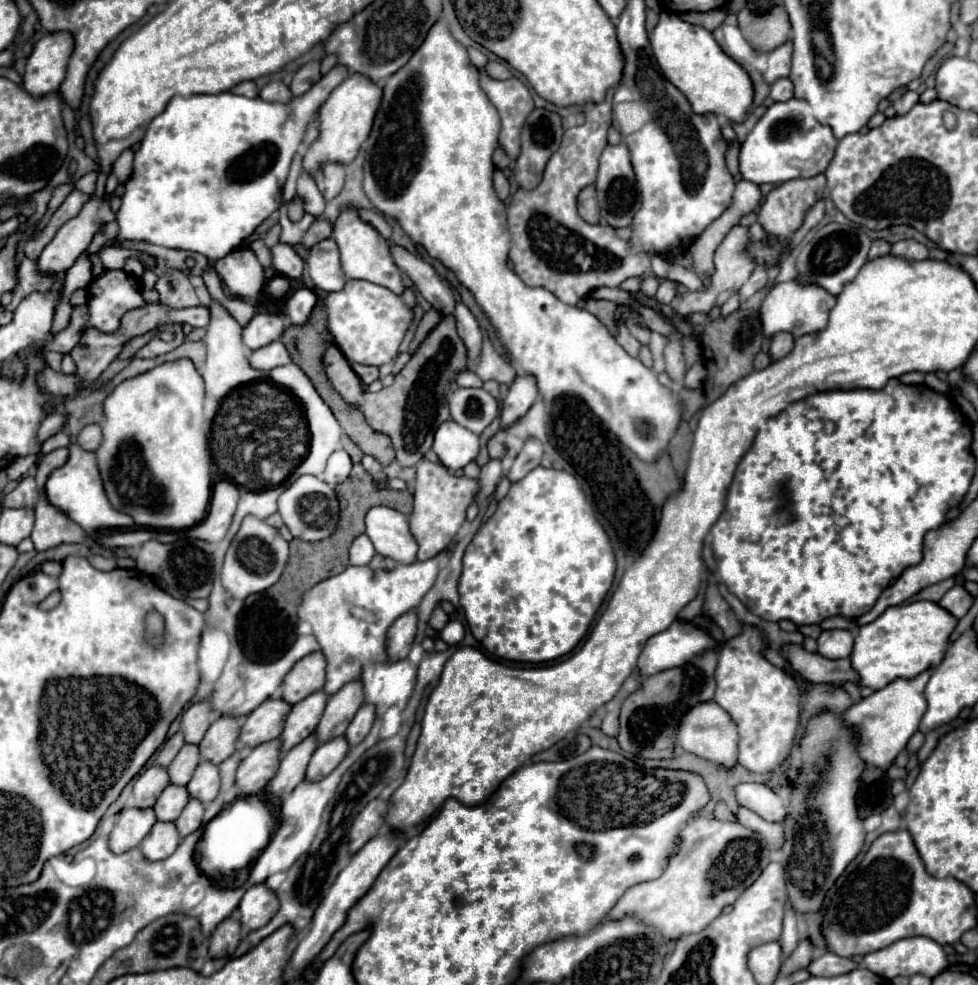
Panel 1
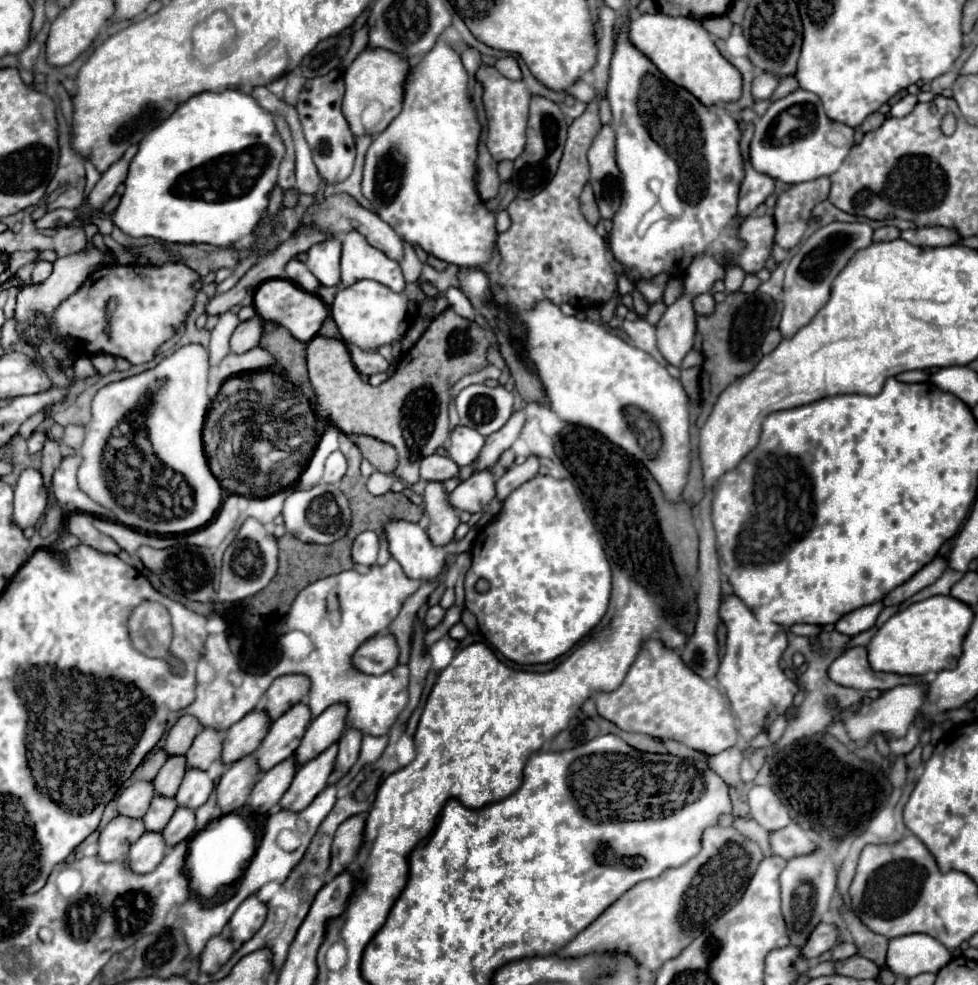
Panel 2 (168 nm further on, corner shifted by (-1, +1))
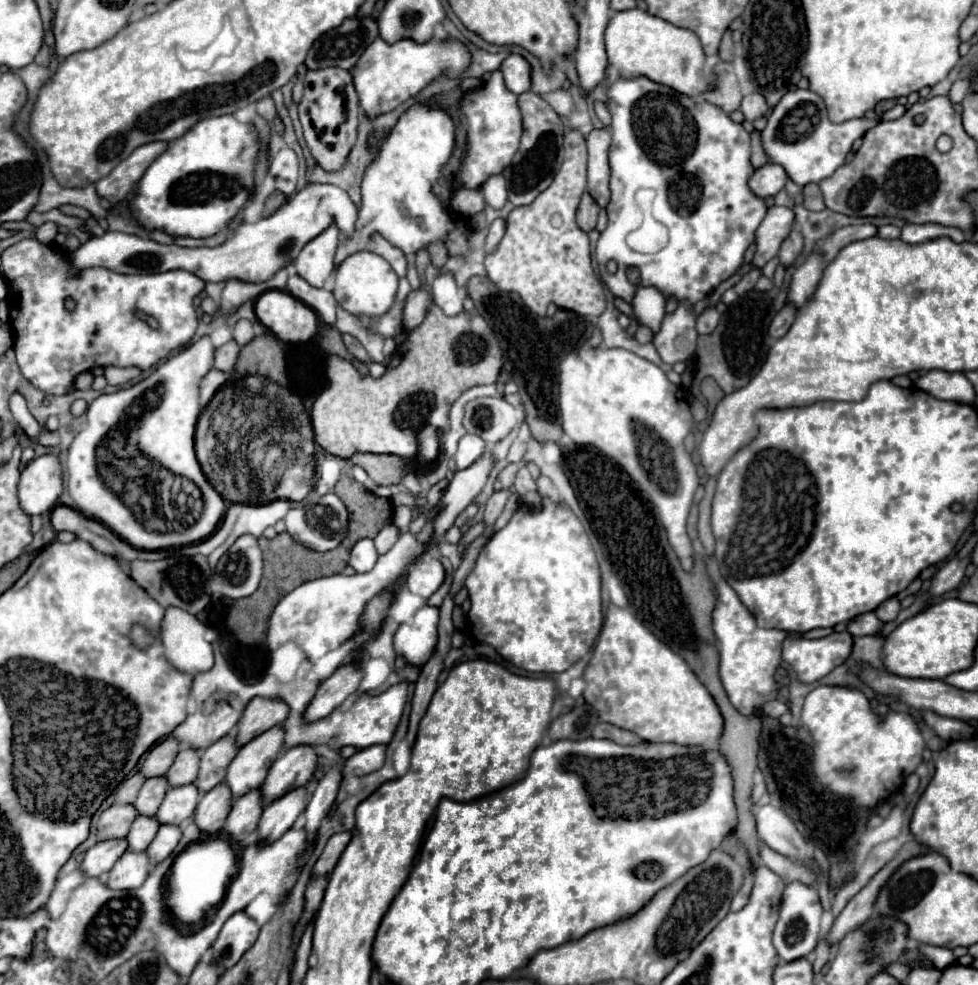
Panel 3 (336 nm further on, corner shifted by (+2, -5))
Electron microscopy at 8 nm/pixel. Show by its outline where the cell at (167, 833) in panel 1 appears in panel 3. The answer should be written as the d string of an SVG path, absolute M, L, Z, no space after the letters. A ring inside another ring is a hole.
M127 850L115 864L115 868L111 868L109 872L109 880L107 886L115 888L115 890L123 890L123 888L139 888L151 870L151 862L147 862L147 852L131 852Z

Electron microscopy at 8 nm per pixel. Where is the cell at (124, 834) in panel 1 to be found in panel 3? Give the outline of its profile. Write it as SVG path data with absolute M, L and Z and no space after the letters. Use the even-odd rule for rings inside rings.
M113 838L107 842L97 842L87 850L85 860L81 864L85 876L101 876L115 866L121 854L127 850L127 838Z

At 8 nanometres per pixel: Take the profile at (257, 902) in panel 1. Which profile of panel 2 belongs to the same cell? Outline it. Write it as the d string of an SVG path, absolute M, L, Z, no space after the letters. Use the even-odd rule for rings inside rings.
M248 896L230 918L230 940L238 946L250 940L266 920L266 904Z

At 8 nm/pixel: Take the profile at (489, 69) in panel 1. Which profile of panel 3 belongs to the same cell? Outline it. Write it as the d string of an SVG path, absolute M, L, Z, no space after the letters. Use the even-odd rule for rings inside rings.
M509 54L501 64L501 72L503 72L503 78L505 78L505 86L513 94L523 94L531 88L529 64L527 64L525 58L521 58L517 54Z

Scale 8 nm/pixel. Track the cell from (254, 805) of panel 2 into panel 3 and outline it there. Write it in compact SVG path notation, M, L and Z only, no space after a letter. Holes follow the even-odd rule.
M251 790L243 798L237 798L223 828L227 832L227 838L243 842L247 836L251 836L259 826L259 818L263 810L265 810L265 802L259 790Z

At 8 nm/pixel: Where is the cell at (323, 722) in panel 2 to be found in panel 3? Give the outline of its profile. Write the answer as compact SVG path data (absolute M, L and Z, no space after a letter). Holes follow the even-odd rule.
M293 746L283 752L271 766L263 782L263 798L267 804L281 798L283 794L311 782L317 768L315 746Z

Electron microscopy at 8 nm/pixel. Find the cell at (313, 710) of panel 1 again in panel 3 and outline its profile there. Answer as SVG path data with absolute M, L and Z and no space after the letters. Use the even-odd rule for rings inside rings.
M275 726L263 732L259 738L253 738L237 752L233 762L227 768L225 784L231 788L233 798L247 794L263 784L267 770L273 766L275 758L283 752L283 728Z

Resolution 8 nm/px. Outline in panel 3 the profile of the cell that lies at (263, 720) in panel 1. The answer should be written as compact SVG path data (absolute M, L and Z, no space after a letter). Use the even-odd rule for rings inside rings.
M223 736L201 754L201 770L195 780L199 792L207 792L223 782L223 774L227 774L227 766L237 752L239 746L235 746L235 736Z

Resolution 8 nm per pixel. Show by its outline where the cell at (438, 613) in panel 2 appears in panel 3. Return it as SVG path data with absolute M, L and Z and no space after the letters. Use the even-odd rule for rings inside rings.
M423 606L415 612L409 622L403 622L395 634L395 650L409 664L423 666L435 650L437 642L437 622L439 610L433 606Z

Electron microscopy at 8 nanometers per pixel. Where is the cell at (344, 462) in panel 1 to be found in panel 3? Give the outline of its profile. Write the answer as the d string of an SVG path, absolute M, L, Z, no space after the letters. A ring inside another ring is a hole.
M325 454L319 462L321 466L321 474L319 474L319 480L317 480L317 494L327 494L327 492L333 492L339 476L341 476L341 464L339 464L339 458L337 456L331 456L331 454Z

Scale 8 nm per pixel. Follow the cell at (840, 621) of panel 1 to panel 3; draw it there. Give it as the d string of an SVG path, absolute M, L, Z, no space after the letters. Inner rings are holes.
M867 612L867 614L859 614L855 616L849 624L847 624L847 632L851 636L873 636L881 630L881 620L875 616L875 612Z

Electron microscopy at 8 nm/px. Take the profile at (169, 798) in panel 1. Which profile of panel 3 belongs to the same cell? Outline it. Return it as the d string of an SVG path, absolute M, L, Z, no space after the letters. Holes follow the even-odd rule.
M155 816L151 818L139 818L133 822L127 840L129 840L129 850L133 852L141 852L147 850L147 846L153 842L155 834L159 830L159 822L155 822Z

